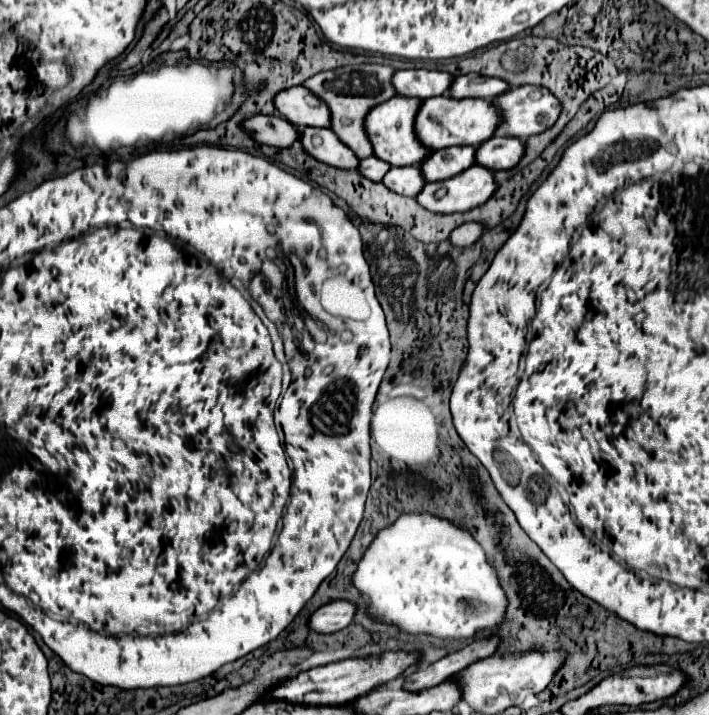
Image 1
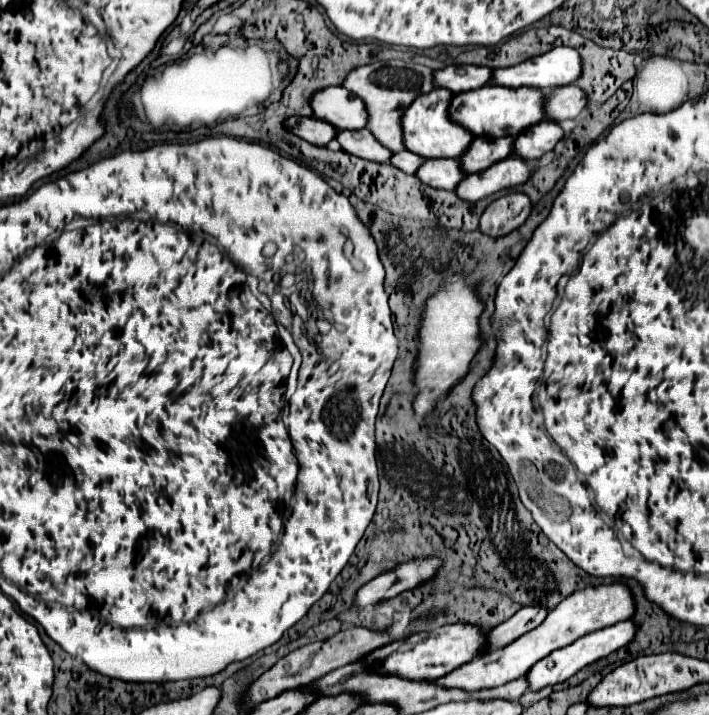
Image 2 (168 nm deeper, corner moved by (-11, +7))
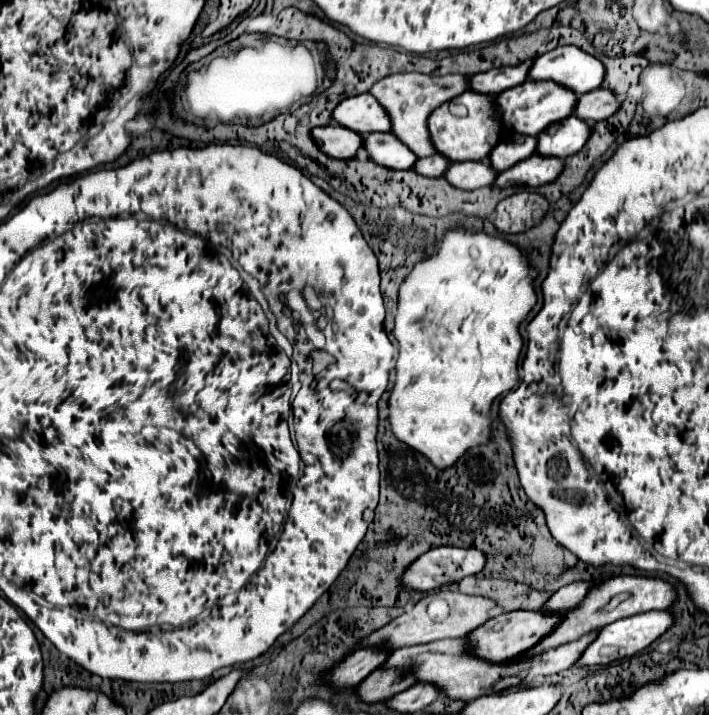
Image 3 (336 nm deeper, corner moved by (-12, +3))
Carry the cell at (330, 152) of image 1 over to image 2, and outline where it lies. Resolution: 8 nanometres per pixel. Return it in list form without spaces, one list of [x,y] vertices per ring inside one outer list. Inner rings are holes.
[[[363,128],[363,130],[343,130],[337,134],[337,140],[341,148],[353,156],[359,156],[363,160],[379,162],[385,164],[391,160],[391,150],[387,150],[383,144],[379,144],[373,134]]]

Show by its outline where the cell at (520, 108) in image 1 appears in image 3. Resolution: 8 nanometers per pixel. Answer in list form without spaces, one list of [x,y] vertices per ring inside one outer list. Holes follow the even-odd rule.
[[[598,88],[598,90],[586,92],[578,98],[574,114],[584,122],[594,124],[598,120],[612,116],[618,108],[620,108],[620,102],[614,98],[614,94],[608,92],[606,88]]]

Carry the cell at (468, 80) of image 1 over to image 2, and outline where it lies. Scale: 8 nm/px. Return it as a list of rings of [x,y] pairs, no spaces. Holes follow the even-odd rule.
[[[557,46],[517,66],[493,70],[493,84],[509,88],[533,86],[549,92],[553,88],[573,84],[581,72],[583,66],[579,52],[571,46]]]

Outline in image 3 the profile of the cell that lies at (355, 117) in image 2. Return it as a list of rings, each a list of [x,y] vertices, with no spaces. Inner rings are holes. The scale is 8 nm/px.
[[[358,94],[344,98],[332,112],[332,120],[344,128],[364,136],[370,132],[388,132],[390,122],[384,108],[372,98],[372,94]]]

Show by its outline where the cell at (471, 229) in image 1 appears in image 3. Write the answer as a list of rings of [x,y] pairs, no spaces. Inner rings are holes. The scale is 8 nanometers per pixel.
[[[518,192],[504,198],[496,206],[494,226],[502,234],[526,232],[532,226],[540,224],[546,210],[548,210],[548,202],[544,196],[536,192]]]

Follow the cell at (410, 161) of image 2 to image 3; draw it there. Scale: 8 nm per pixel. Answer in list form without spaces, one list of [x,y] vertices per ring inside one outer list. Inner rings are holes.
[[[434,154],[434,156],[428,156],[428,158],[418,158],[416,164],[414,164],[414,170],[420,174],[420,176],[442,176],[444,170],[448,170],[450,162],[448,158],[444,158],[442,154]]]

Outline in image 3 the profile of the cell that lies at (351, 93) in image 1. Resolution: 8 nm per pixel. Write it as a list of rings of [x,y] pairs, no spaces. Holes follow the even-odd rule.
[[[402,72],[402,74],[388,74],[382,80],[378,80],[370,88],[370,94],[380,102],[380,106],[390,116],[390,122],[392,122],[390,132],[396,134],[396,138],[400,142],[404,142],[414,154],[418,154],[418,158],[422,158],[422,156],[434,154],[430,138],[428,138],[428,128],[426,128],[428,114],[436,106],[456,98],[458,94],[462,94],[466,90],[468,90],[466,76],[460,76],[460,74],[428,76],[428,74],[420,74],[420,72]]]

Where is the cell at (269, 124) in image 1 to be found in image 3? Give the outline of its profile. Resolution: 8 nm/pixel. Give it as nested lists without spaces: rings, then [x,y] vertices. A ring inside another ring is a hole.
[[[338,124],[314,128],[312,138],[324,154],[328,154],[332,158],[342,158],[342,160],[354,158],[356,150],[362,146],[360,134],[356,134],[344,126],[338,126]]]

